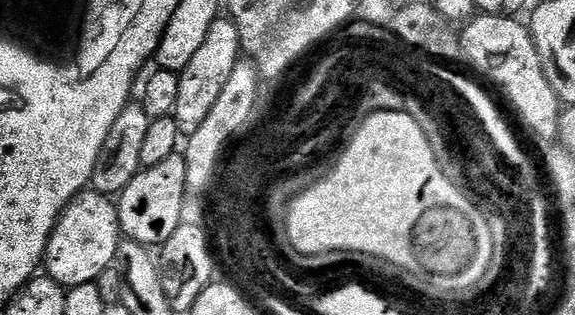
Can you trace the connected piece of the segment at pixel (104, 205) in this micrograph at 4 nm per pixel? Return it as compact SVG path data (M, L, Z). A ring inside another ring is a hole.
M93 189L80 191L79 196L61 213L49 237L42 266L46 278L57 281L64 289L94 283L116 262L121 240L119 209L116 200Z

